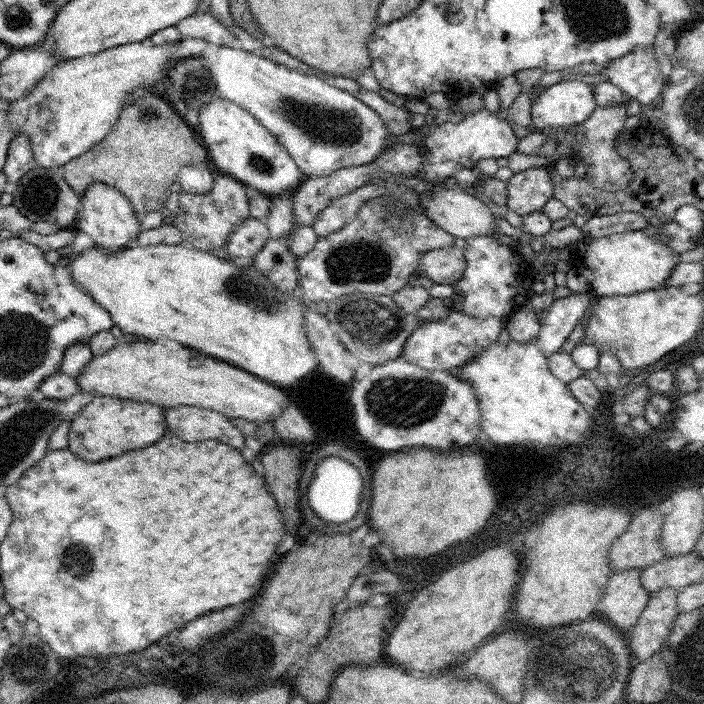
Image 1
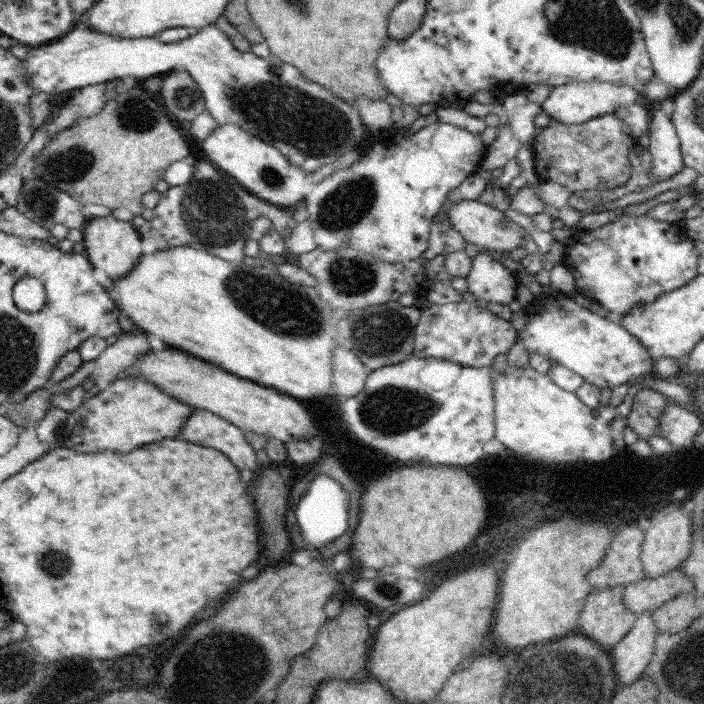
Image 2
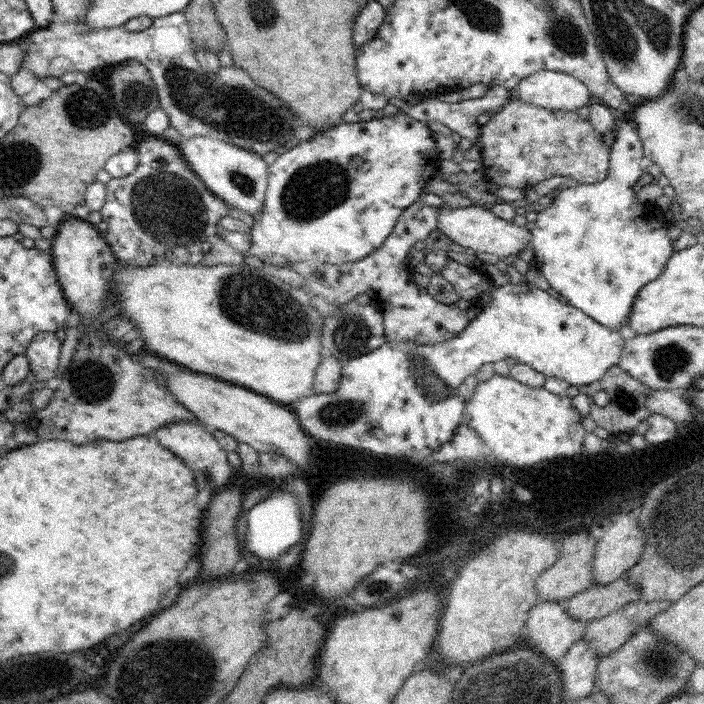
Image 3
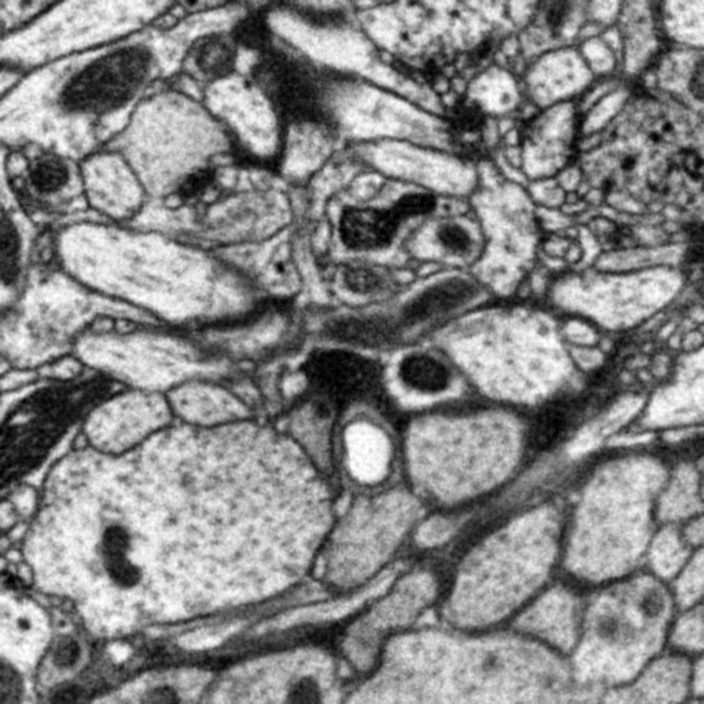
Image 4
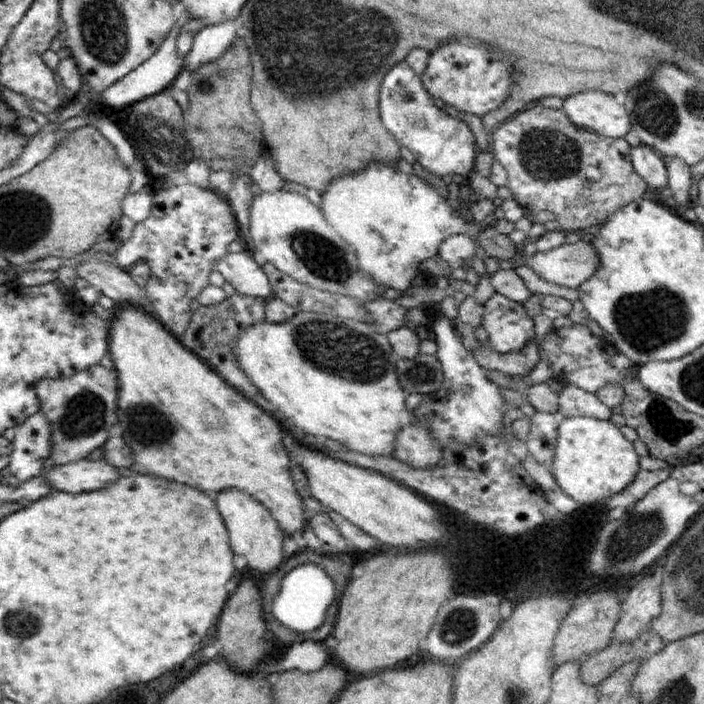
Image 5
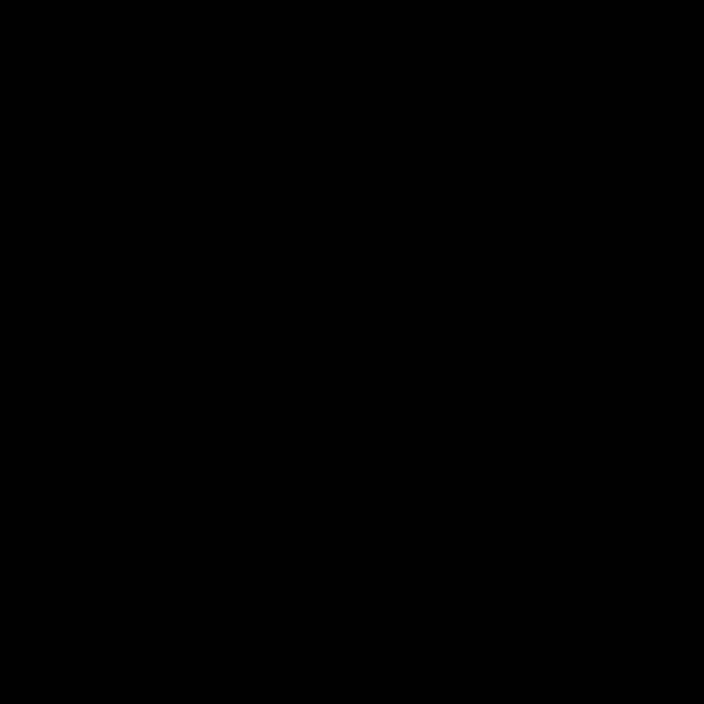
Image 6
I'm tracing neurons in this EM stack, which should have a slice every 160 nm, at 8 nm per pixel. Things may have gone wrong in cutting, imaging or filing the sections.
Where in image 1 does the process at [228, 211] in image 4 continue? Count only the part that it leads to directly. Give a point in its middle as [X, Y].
[253, 234]

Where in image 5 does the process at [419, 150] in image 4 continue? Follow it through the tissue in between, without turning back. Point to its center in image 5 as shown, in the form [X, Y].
[571, 266]

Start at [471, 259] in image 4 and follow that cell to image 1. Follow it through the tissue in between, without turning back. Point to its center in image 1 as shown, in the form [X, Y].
[445, 266]

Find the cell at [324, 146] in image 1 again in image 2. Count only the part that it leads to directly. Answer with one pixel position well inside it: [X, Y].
[271, 100]

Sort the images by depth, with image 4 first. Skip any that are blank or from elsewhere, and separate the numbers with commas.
4, 1, 2, 3, 5

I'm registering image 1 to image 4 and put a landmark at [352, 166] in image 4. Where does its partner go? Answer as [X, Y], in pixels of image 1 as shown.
[341, 185]

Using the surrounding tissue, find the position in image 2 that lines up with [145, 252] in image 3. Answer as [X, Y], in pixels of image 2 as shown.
[183, 258]

